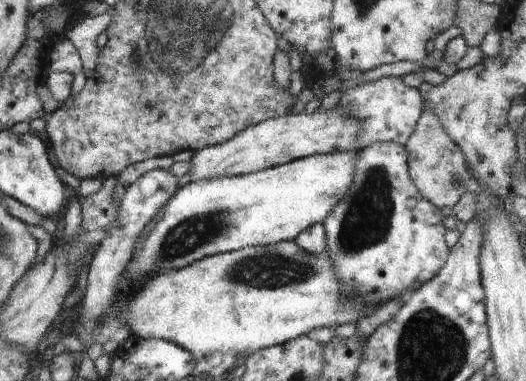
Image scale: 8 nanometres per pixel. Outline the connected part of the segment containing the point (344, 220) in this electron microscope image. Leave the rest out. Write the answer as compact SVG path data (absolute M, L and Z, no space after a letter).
M379 142L374 145L370 145L367 149L357 154L357 170L356 178L353 183L352 190L345 195L345 198L336 206L332 214L328 216L323 222L325 228L325 241L326 241L326 252L333 266L335 279L339 283L339 287L342 295L347 296L347 302L352 305L359 303L360 305L371 305L372 310L370 314L382 306L382 304L390 301L398 296L407 298L408 295L412 294L416 289L422 287L428 281L434 279L439 270L447 264L446 258L448 256L448 248L444 244L444 224L442 224L442 214L436 206L432 206L430 201L427 201L416 188L414 180L411 178L410 173L410 161L408 159L408 152L405 145L399 145L395 142Z

